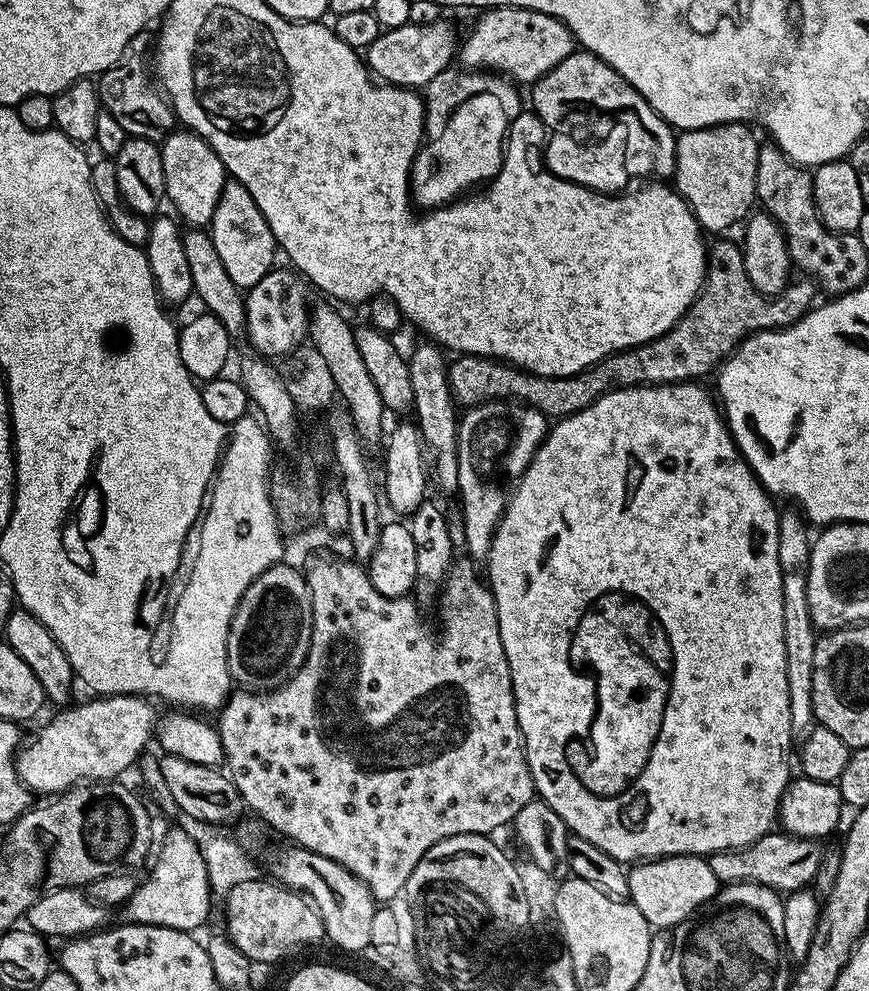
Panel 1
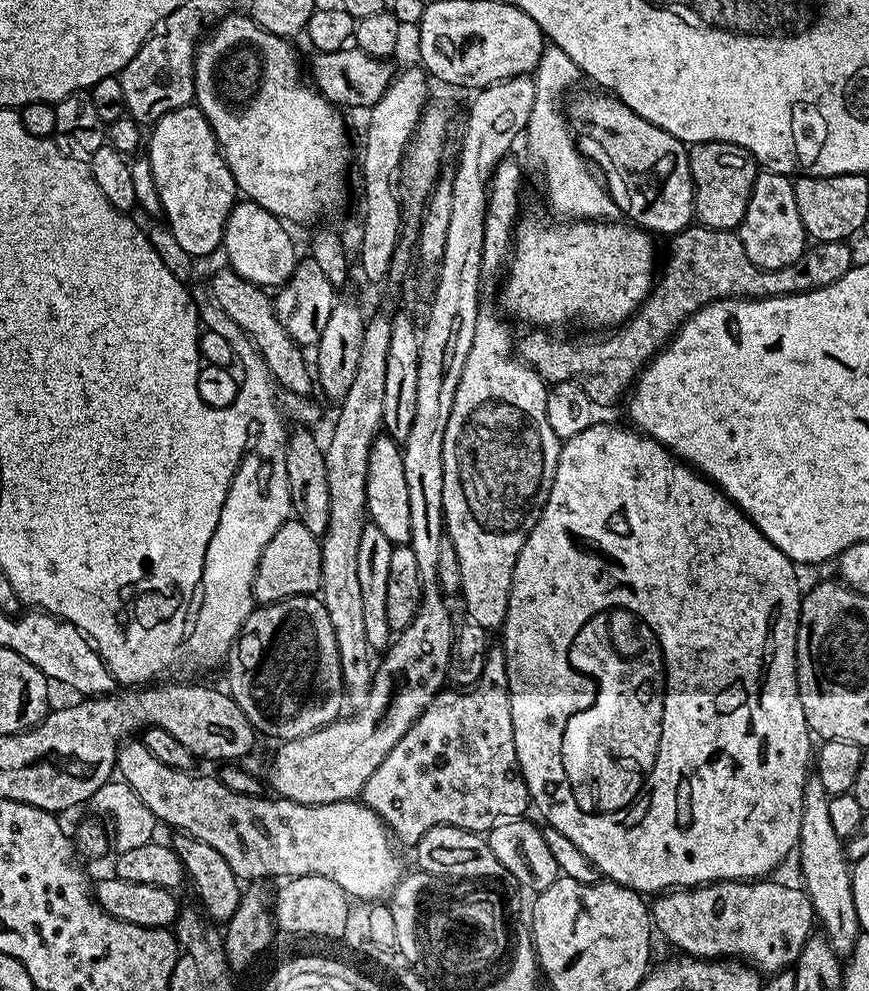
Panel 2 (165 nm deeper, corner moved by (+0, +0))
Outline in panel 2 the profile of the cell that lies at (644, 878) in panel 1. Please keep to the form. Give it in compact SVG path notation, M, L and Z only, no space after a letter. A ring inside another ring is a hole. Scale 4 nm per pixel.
M761 878L755 882L717 880L695 888L668 890L653 900L656 901L651 901L650 915L655 931L680 948L676 950L701 958L739 958L751 962L764 974L791 969L802 954L802 946L806 946L814 932L814 913L808 893L803 887L781 884L775 878Z

